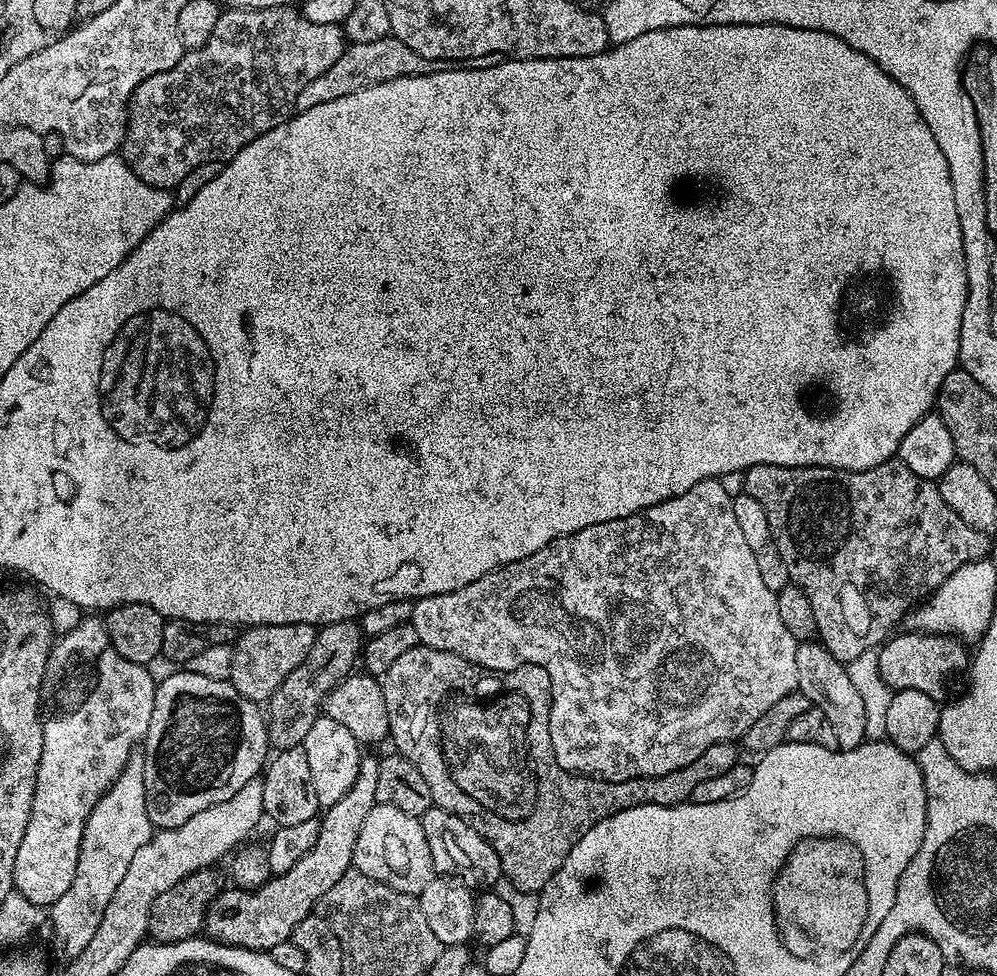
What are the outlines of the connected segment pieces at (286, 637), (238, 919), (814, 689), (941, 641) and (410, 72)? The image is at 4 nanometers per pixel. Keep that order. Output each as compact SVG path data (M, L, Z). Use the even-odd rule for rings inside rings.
M253 624L245 627L232 644L232 664L228 667L227 679L232 681L234 690L238 690L238 694L257 702L268 701L274 690L278 690L282 682L286 682L286 674L302 666L302 662L314 646L317 631L315 624Z
M361 755L354 786L323 813L318 842L314 842L314 847L306 854L306 858L302 858L291 870L286 870L286 874L273 876L254 892L235 886L225 887L221 891L216 901L209 906L204 919L207 939L235 948L268 952L278 946L278 942L286 942L292 938L294 926L298 926L302 918L317 911L326 890L330 890L330 886L334 886L334 882L338 882L338 878L342 878L342 874L346 874L352 867L358 830L362 830L366 814L370 814L370 810L377 804L379 765L380 760L377 757Z
M801 641L796 648L799 682L797 691L804 694L813 707L820 708L833 723L841 751L856 749L867 739L866 708L854 682L850 680L847 667L834 658L819 641Z
M911 630L897 631L878 649L878 670L882 673L882 682L886 682L888 688L897 692L922 690L922 694L930 694L930 698L937 702L943 701L948 679L969 667L970 652L964 647L965 641L955 636L939 636Z
M397 36L378 38L378 42L349 43L344 49L342 58L330 66L330 70L318 74L314 82L302 86L302 94L298 94L295 111L310 110L310 106L322 106L322 102L334 102L334 98L346 98L346 94L354 94L354 90L366 90L366 86L378 86L378 82L390 82L394 78L410 78L438 74L446 70L458 70L462 64L459 60L427 60L422 54L414 54L406 42Z

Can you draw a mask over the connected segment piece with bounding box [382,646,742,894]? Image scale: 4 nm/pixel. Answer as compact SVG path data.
M417 646L414 650L406 650L402 658L390 665L382 683L388 710L388 736L396 743L395 751L418 766L418 774L422 774L430 785L435 807L453 812L494 846L503 879L509 880L518 890L543 892L546 882L550 882L550 878L558 874L562 862L566 862L566 854L570 854L570 850L578 846L582 834L598 826L598 822L634 806L678 806L691 801L698 782L726 774L726 770L734 770L734 766L741 763L741 749L727 740L702 750L690 766L670 770L670 774L610 782L567 772L558 766L550 742L550 674L546 674L540 664L521 663L513 668L516 668L513 672L489 672L453 652Z

